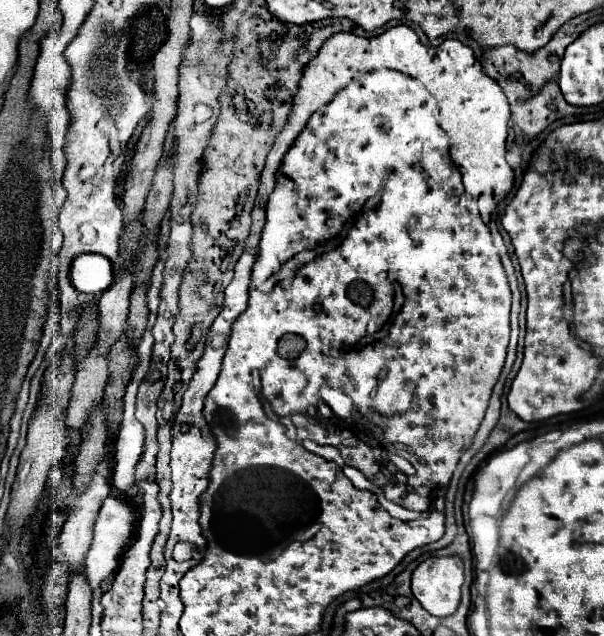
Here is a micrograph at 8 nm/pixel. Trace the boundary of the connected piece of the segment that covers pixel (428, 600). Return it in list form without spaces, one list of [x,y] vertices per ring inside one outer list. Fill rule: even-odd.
[[[436,556],[424,560],[412,572],[412,594],[424,606],[424,610],[428,610],[436,618],[444,618],[458,608],[462,582],[464,582],[464,572],[462,572],[462,560],[458,556],[446,556],[446,558]]]

